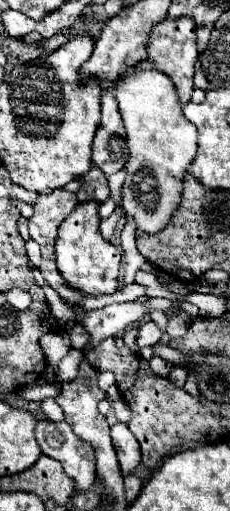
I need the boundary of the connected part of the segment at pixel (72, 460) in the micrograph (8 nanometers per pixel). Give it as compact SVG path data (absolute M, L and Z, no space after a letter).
M43 418L35 424L35 438L43 450L45 456L59 460L65 468L65 474L77 480L77 490L87 490L95 482L91 478L91 464L95 470L95 452L93 446L79 440L71 426L61 420L53 422L49 418Z

